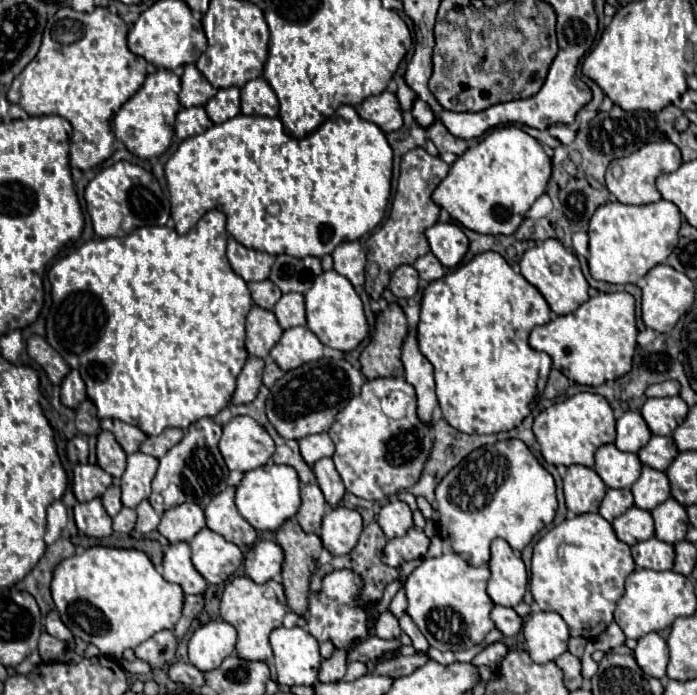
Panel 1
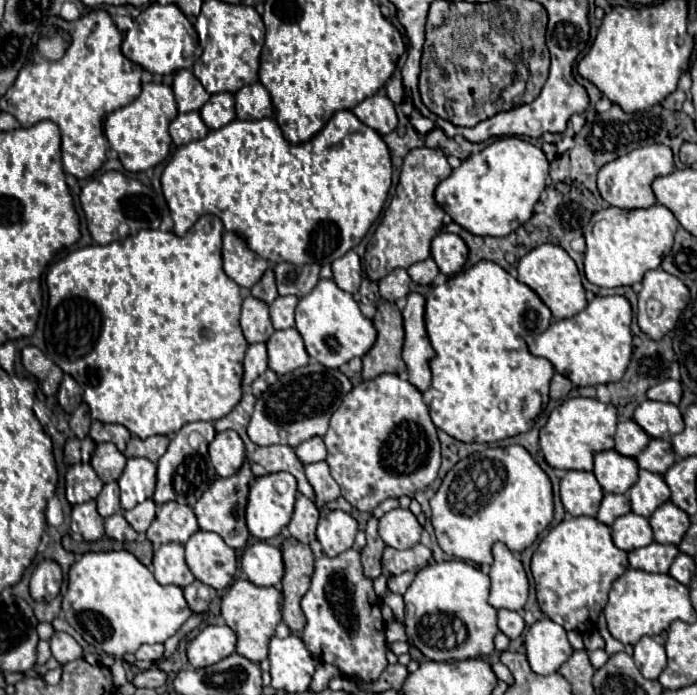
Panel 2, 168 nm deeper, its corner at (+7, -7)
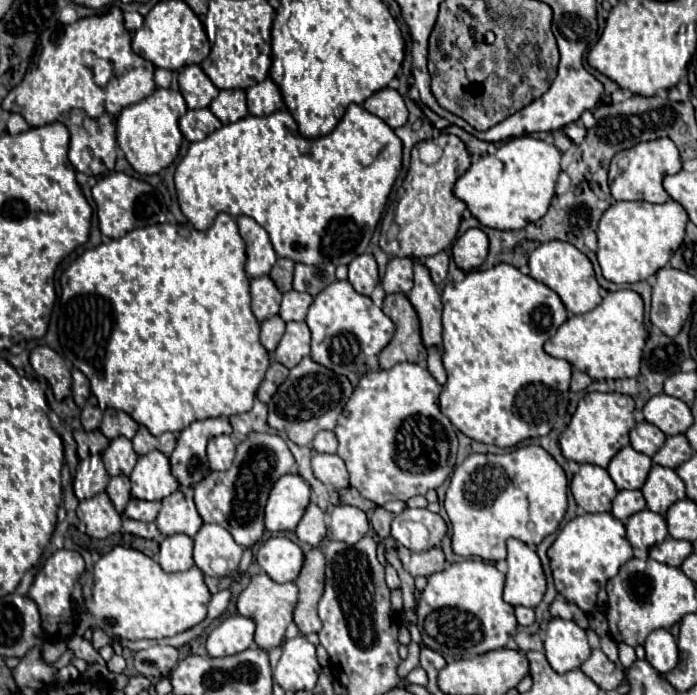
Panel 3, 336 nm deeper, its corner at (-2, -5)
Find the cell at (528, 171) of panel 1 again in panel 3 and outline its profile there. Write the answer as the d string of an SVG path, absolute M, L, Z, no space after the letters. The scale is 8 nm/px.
M534 137L510 139L494 153L472 163L456 181L454 195L466 203L468 211L484 227L500 231L524 229L526 223L538 221L548 211L560 173L560 157L562 153L546 141Z

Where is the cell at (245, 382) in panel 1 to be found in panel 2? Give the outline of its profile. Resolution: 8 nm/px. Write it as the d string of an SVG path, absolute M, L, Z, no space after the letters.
M253 343L249 345L247 353L245 353L245 377L243 377L243 385L251 385L265 369L267 369L267 347L265 343Z

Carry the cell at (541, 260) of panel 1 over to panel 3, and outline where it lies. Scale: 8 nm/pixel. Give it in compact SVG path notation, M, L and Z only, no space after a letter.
M548 241L548 243L540 245L538 249L532 251L532 255L528 259L528 267L530 267L530 277L548 285L552 291L556 291L570 313L582 315L582 313L592 311L600 303L600 293L598 293L600 285L596 281L592 263L572 243Z

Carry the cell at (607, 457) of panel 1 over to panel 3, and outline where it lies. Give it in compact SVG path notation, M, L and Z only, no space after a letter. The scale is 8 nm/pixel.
M628 445L612 457L608 465L608 473L618 489L640 489L648 477L650 467L652 467L652 459L644 453L634 451Z

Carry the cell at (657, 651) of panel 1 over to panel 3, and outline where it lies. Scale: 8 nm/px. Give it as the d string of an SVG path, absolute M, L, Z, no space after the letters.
M656 629L646 639L646 661L658 669L658 673L668 673L678 663L678 647L674 637L666 629Z

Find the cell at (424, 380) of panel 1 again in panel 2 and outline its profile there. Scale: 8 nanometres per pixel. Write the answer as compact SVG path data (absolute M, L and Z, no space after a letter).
M409 293L407 305L403 309L403 319L405 319L403 361L407 363L409 381L419 391L425 391L431 385L429 361L435 357L435 351L425 331L423 317L425 317L425 297L421 293Z

